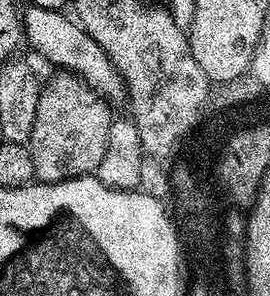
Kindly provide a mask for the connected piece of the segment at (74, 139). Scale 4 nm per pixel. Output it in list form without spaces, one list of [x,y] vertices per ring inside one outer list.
[[[79,80],[68,81],[65,85],[56,85],[43,94],[38,103],[36,122],[32,128],[31,152],[39,176],[45,182],[63,181],[69,177],[92,175],[97,172],[104,158],[110,126],[108,126],[108,101],[64,101],[67,97],[76,97],[82,90]]]

